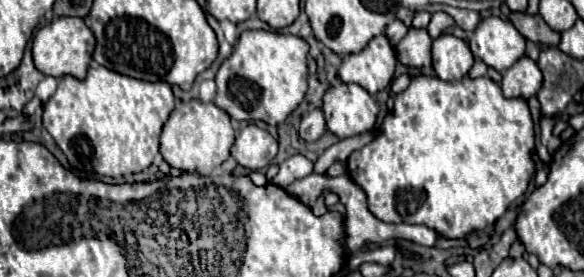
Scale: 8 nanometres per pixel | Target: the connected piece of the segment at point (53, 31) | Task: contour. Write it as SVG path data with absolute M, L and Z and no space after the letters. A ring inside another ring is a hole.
M60 16L54 22L42 26L36 32L34 44L32 44L32 54L34 54L36 68L42 74L54 76L54 78L62 78L66 74L70 74L70 76L82 80L86 76L88 66L90 66L92 52L94 52L94 34L84 24L82 18L74 18L74 16Z

